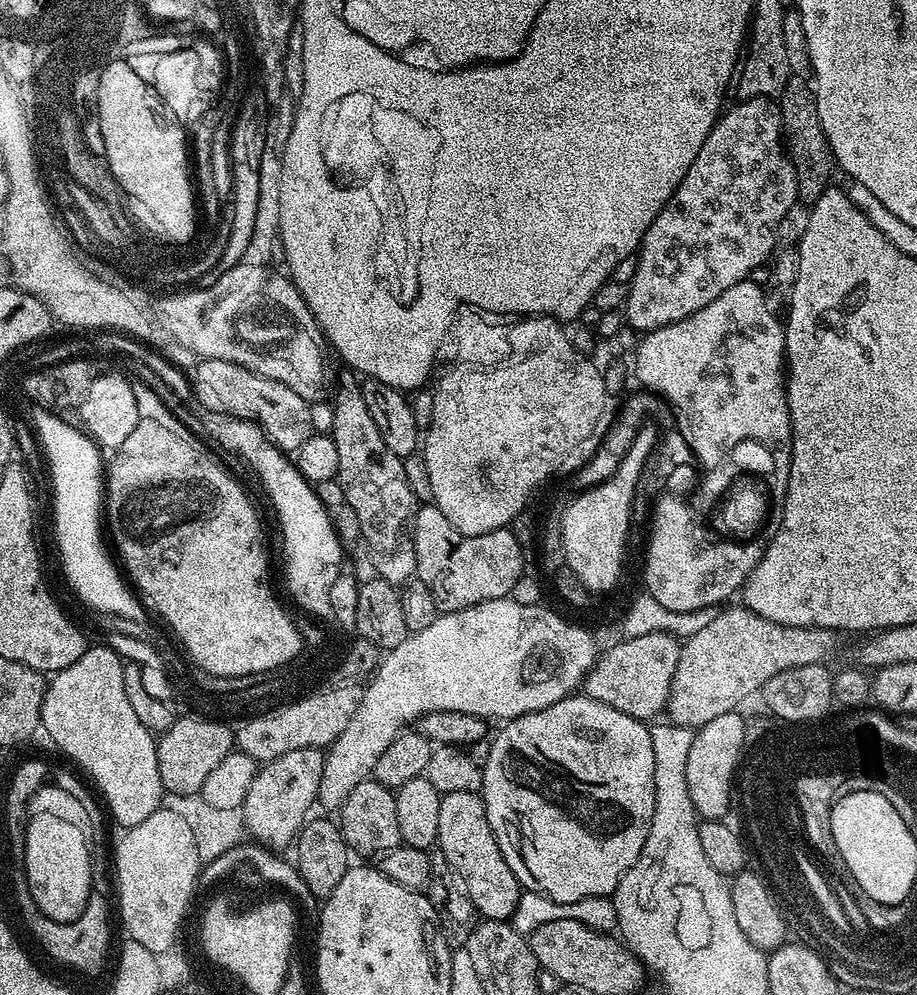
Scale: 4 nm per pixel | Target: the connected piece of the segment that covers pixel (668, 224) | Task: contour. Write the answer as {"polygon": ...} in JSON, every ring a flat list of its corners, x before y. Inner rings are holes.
{"polygon":[[759,96,749,100,740,100,733,108,725,107,716,120,716,124,710,130,710,134,706,134,706,142,702,142,702,150,698,150,690,170,686,170,686,178,682,178,678,190,674,190,670,202,666,202,666,206,662,206,658,218,654,218,654,222,650,222,650,230,646,230,646,234,642,238,638,249,637,273,634,274,632,282,627,285,628,299,625,300,622,309,627,327,637,328,637,333,643,334,652,332,655,328,678,322,682,318,690,318,690,314,694,314,698,310,702,310,702,306,714,302,714,298,718,298,718,294,722,294,722,290,730,290,730,286,749,279,752,270,769,263,768,255,771,254,772,247,776,244,776,231,779,230,780,223,787,218,788,211,794,206,797,207,797,204,796,175,794,166,788,161,788,153,782,143,779,103,767,96]]}

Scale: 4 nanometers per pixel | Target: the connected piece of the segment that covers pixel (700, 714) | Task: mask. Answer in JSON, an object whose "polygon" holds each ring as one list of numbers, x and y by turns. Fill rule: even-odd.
{"polygon":[[743,606,727,608,710,626,697,627,687,637,689,640,683,641,666,709,667,719,673,724,700,728,718,718,718,714,736,711,746,692,753,692,774,674,798,666,824,664,836,652,838,636,830,628,782,626]]}

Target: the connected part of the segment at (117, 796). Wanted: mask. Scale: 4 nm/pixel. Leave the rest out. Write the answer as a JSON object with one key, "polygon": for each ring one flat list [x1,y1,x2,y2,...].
{"polygon":[[101,646,101,648,85,647,82,658,78,658,78,662,70,662,70,666,66,666,62,671,55,673,48,680,48,689,44,695,42,702,42,714,40,715,40,723,43,731,48,731,48,736,73,760,76,764,81,764,88,771,87,779,96,783,95,791,104,795,104,800,108,803,108,812,117,820,119,827,125,829,128,826,137,825,143,822,145,818,150,818,150,814,154,814,156,809,161,807,161,800,164,797,164,787,162,786,162,778,158,774,158,754,156,753,156,740,153,733,148,731,146,726,142,726,142,722,138,722,138,714,134,714,133,708,130,707,130,698,126,698,126,682,124,681,124,665,125,661,120,655,110,647]]}

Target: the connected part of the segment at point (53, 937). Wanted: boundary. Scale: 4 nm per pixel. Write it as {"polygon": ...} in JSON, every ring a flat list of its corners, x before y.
{"polygon":[[93,894,89,896,86,906,82,910,82,914,78,914,78,918,74,918,74,922,54,922,54,918,50,918,46,914,42,914,42,910,34,902,34,898,28,900,30,896,24,896,24,908,19,911,19,915,24,920,24,924,28,927,28,932,44,947,44,952,52,960,57,960,60,964,65,964,68,968,73,968,76,972,85,972,86,975,92,976,95,972,100,972,104,968,104,959,108,956,108,947,112,944,112,920,114,924,114,916,108,913,108,904,103,895]]}

